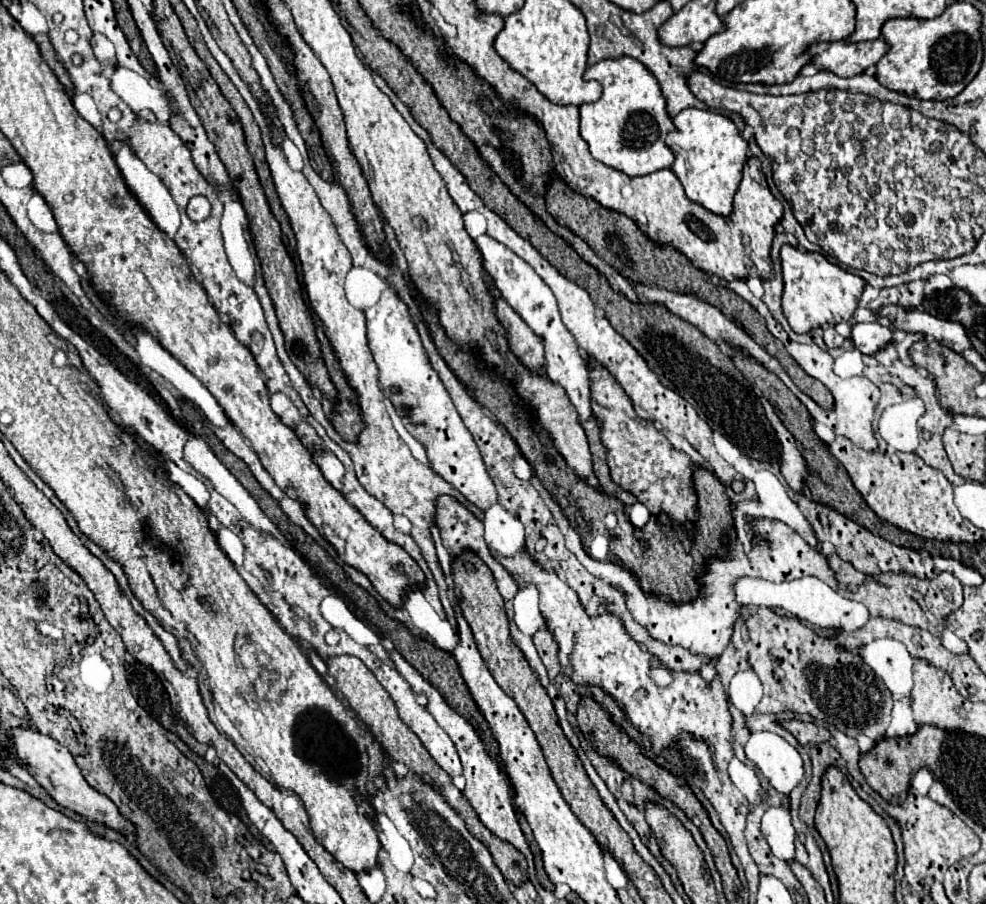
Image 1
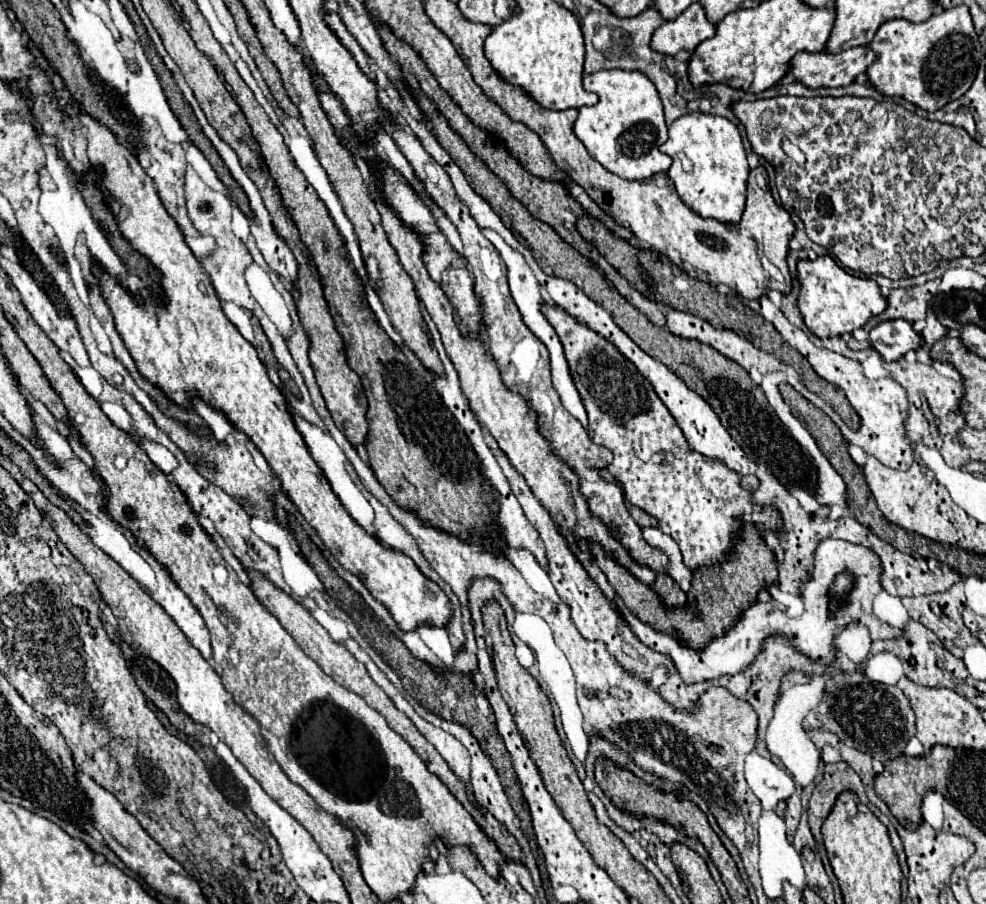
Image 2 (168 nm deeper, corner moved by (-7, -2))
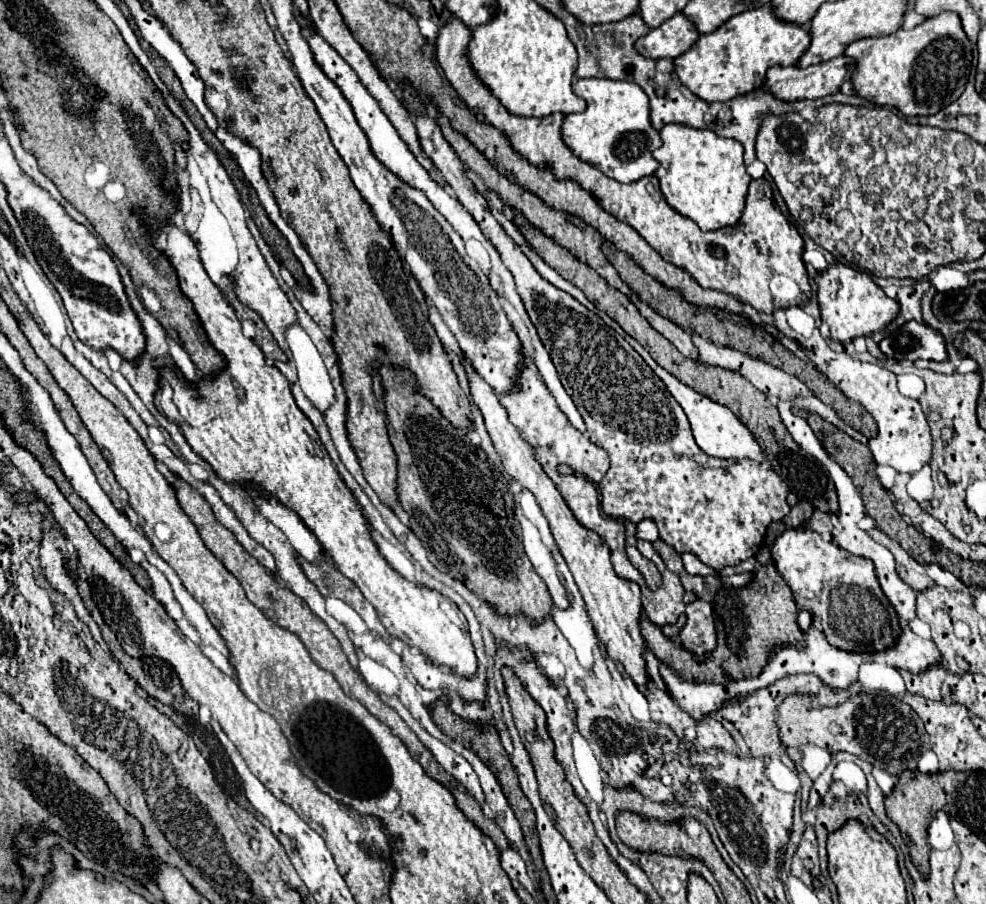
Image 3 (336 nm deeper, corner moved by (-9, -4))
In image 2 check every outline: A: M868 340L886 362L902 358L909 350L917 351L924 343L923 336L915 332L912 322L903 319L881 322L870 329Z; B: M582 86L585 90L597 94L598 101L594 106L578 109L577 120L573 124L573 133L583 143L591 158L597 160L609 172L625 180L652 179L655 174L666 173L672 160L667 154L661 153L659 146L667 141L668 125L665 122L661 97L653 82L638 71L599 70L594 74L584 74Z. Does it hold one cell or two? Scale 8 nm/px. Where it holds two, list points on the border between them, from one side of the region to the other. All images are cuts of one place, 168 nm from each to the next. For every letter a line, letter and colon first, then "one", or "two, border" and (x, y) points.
A: one
B: one

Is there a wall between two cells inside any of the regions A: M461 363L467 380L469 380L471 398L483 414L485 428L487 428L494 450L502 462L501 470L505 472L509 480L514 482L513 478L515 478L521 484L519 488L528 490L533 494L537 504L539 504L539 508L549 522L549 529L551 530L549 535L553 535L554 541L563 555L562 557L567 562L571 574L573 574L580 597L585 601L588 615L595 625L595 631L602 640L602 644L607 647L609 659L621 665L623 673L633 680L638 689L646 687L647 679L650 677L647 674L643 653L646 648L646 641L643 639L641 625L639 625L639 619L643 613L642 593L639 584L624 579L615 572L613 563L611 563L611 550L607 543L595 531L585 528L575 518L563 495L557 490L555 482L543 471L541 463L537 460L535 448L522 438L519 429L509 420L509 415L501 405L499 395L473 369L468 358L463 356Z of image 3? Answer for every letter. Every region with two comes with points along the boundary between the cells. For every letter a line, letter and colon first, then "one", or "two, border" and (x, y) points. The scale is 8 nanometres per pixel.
A: one

